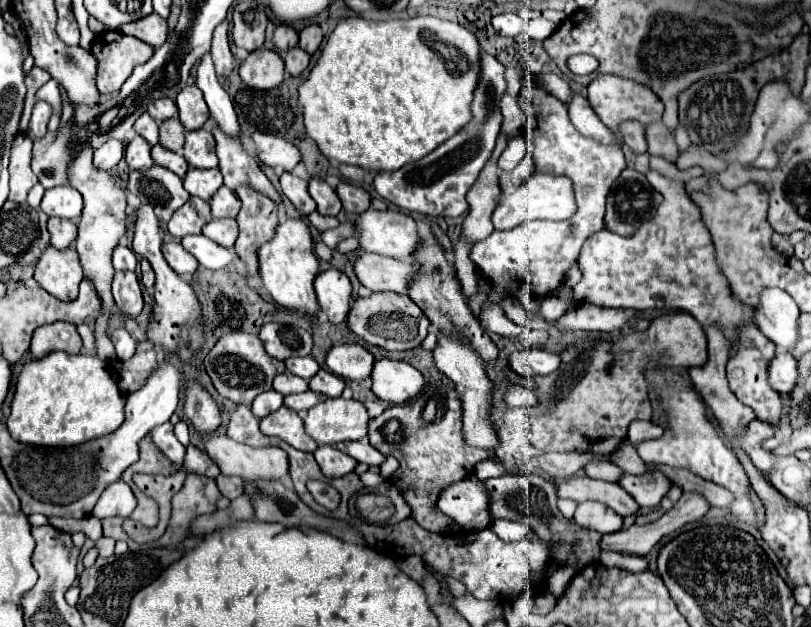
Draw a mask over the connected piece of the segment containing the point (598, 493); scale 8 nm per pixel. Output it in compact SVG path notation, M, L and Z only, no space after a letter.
M573 475L561 481L555 479L555 487L557 487L559 499L571 499L577 503L579 501L599 501L615 509L621 517L636 515L640 509L635 499L617 483Z

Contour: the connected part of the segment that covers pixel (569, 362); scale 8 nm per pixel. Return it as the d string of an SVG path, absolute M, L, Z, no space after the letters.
M665 313L651 321L649 329L643 333L629 333L625 337L615 339L599 339L599 337L581 337L573 345L561 349L561 367L551 375L537 375L535 381L535 395L537 405L529 407L529 441L535 449L547 451L561 451L561 453L595 453L595 455L613 455L627 437L627 427L631 421L651 419L651 403L647 391L639 391L641 385L641 371L647 361L645 357L653 353L665 353L667 365L675 367L695 367L707 361L707 337L703 327L697 323L695 317L687 313Z

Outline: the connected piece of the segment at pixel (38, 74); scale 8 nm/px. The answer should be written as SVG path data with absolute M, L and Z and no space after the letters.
M33 67L27 75L27 99L25 99L25 109L23 111L27 111L27 113L33 111L33 105L37 103L35 93L39 91L41 85L45 85L45 71L39 69L39 67Z

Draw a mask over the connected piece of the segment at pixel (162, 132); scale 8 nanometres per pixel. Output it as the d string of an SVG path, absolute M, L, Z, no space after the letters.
M177 117L165 119L159 125L159 143L169 151L181 151L183 147L183 125Z

